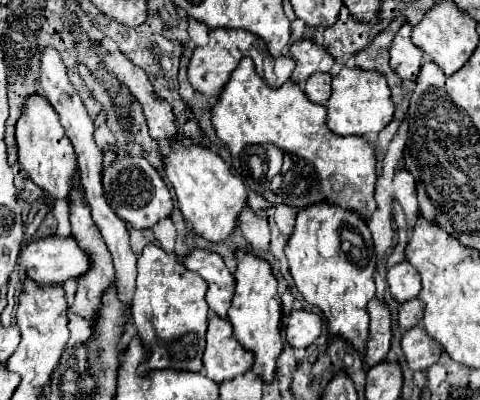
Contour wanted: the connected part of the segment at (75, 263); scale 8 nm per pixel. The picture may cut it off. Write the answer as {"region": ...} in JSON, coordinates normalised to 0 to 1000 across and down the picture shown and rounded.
{"region":[[[98,590],[85,600],[69,600],[44,625],[35,655],[44,660],[52,685],[81,710],[106,710],[106,705],[131,710],[140,700],[160,700],[169,685],[181,685],[190,670],[185,635],[173,620],[165,620],[152,590]]]}

